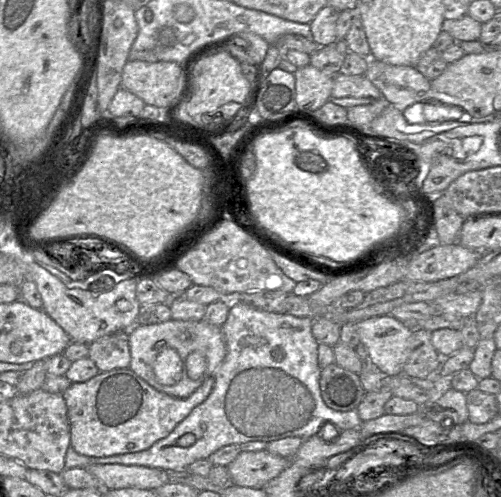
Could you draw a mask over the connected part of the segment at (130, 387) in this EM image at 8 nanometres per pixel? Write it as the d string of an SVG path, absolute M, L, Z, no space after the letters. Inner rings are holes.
M130 368L100 372L85 382L72 383L63 393L70 426L70 445L79 454L105 457L150 448L168 436L191 411L205 401L215 385L214 375L189 397L176 398L160 392Z

